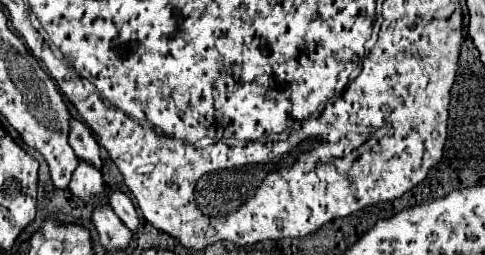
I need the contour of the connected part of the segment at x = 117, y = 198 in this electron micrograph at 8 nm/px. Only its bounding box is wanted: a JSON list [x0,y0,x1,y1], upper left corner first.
[108,189,138,231]

